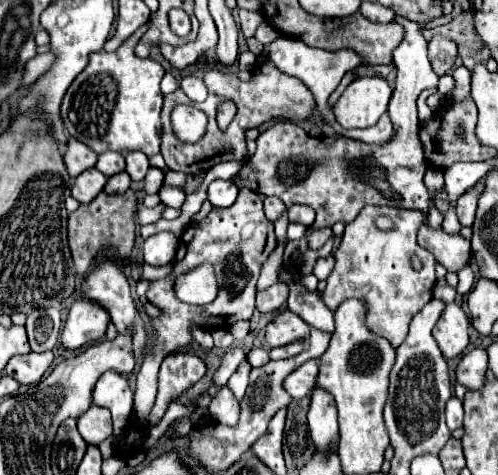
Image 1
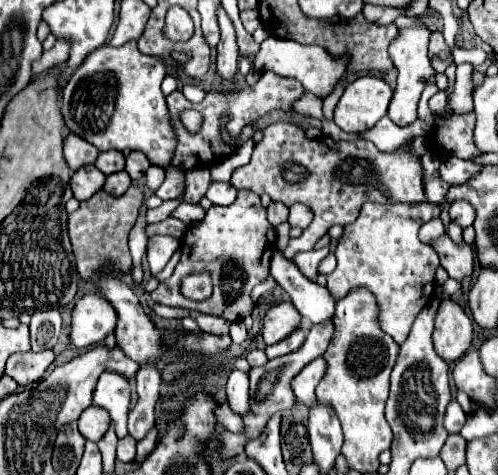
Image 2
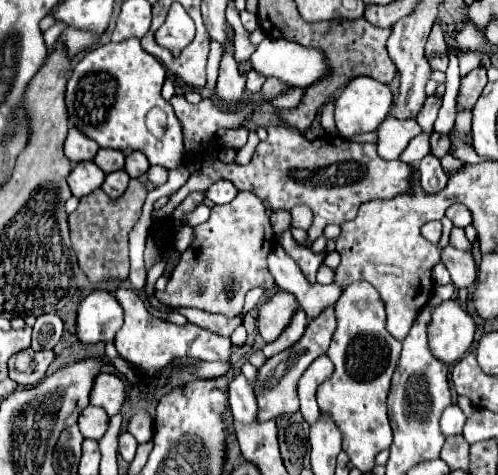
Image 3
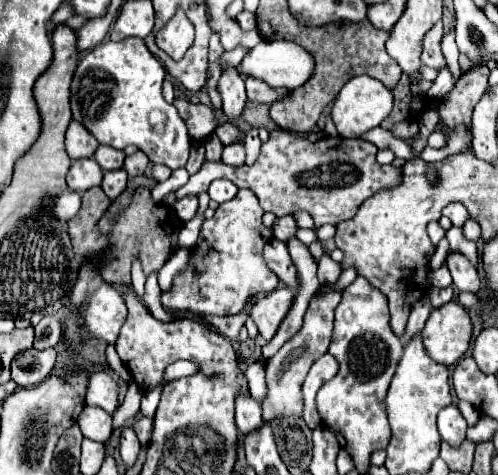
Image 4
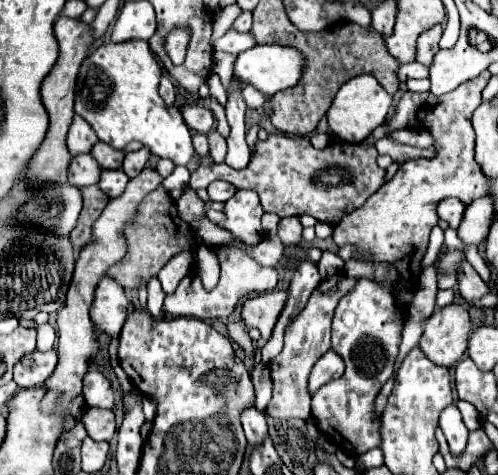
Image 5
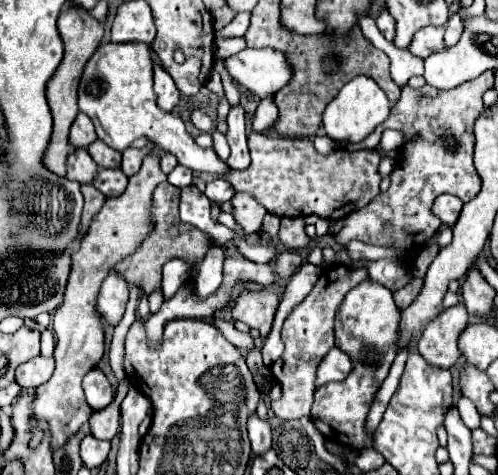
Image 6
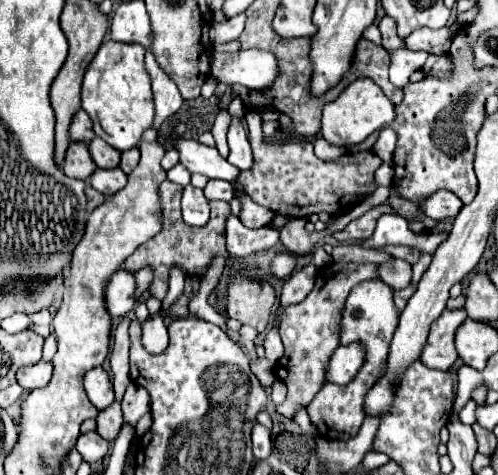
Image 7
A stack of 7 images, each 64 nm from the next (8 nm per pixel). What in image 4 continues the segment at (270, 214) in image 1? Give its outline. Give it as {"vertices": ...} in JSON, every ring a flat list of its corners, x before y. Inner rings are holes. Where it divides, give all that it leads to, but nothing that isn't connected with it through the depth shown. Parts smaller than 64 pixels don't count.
{"vertices":[[278,216,276,220,274,220,274,224,272,224,272,230,274,230,274,238,278,238,278,240,282,240,282,242,286,242,288,238,292,238,294,236,294,232,296,232,296,222,294,222,294,218,292,216]]}

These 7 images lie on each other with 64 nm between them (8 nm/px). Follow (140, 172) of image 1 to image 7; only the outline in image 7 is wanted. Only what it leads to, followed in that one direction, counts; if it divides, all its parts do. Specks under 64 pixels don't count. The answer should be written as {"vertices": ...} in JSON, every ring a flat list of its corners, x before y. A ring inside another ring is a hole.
{"vertices":[[130,148,130,150,122,152,120,168,122,168,122,172,130,174,130,172,132,172,132,170,138,166,138,162,140,162,140,150,138,150,138,148]]}

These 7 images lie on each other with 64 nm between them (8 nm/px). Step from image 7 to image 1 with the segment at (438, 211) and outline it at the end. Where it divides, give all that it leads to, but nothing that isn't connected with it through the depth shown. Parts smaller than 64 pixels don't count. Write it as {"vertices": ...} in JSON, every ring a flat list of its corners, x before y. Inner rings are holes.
{"vertices":[[468,190,456,206,456,214,462,226,472,226,474,222,474,214,476,214,476,204,478,204,478,192,476,190]]}

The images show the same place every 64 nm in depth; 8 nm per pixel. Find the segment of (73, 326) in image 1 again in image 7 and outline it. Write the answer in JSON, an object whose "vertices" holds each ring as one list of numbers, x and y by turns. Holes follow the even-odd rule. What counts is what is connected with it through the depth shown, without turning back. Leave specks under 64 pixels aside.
{"vertices":[[116,270,108,282,106,282,106,296,104,296,108,314,112,318,120,318,124,314,128,314,134,306,134,274,126,272,126,270]]}

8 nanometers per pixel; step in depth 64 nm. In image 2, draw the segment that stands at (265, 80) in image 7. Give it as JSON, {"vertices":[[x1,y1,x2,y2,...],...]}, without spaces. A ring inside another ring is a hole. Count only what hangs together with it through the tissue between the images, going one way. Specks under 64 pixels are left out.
{"vertices":[[272,36,272,38,262,42,260,52,254,56,254,66,260,72,262,70,274,70,280,76,296,78,298,82,302,82,302,86,308,92,312,92,314,96,324,100,334,90,338,80,344,76,344,68,348,66,348,60,336,60,336,56,328,54,320,46,304,46,304,44,294,42,294,40,284,40,284,38]]}

